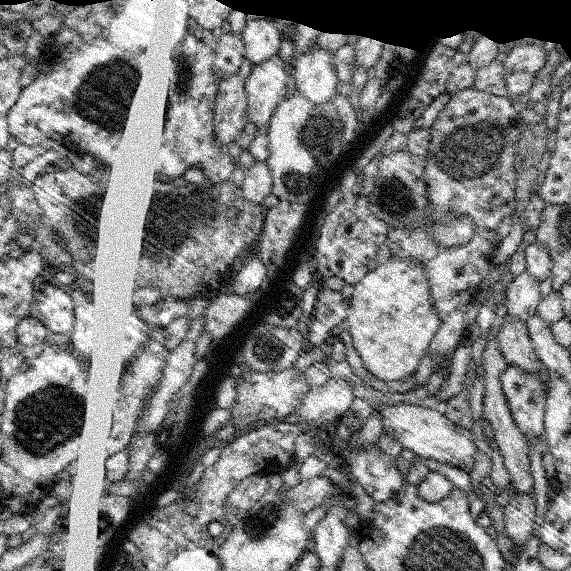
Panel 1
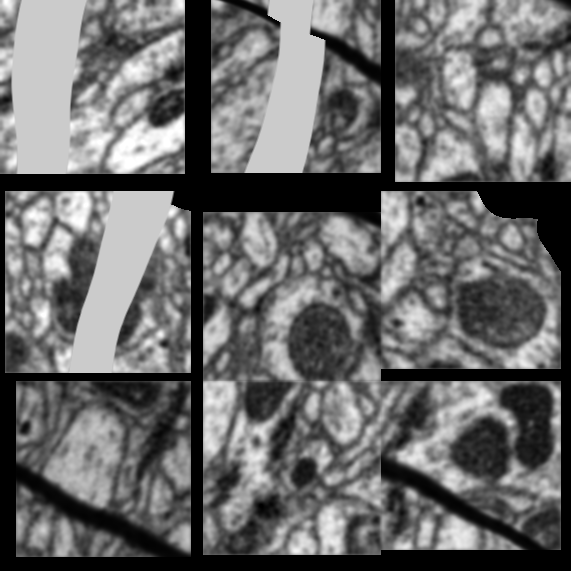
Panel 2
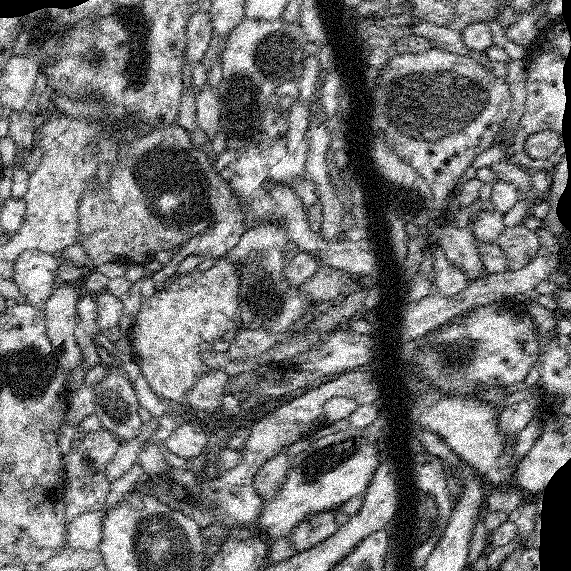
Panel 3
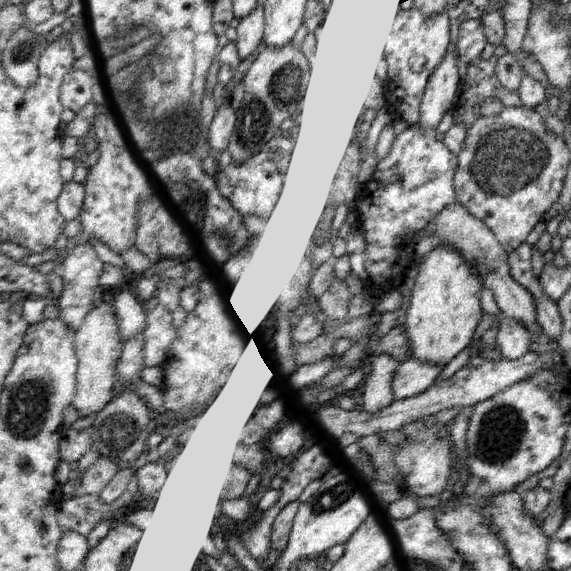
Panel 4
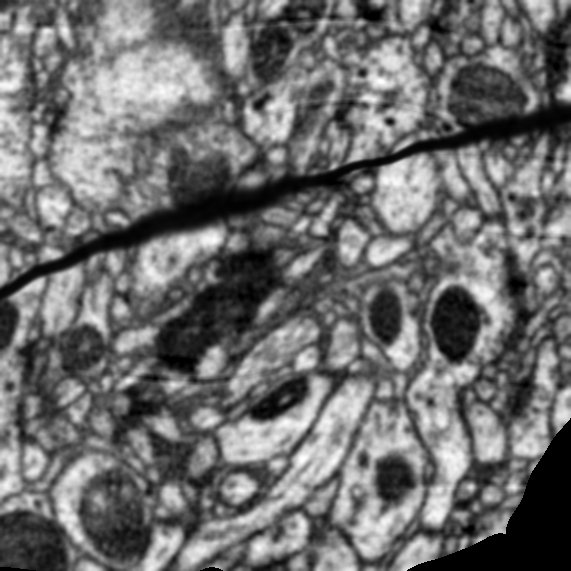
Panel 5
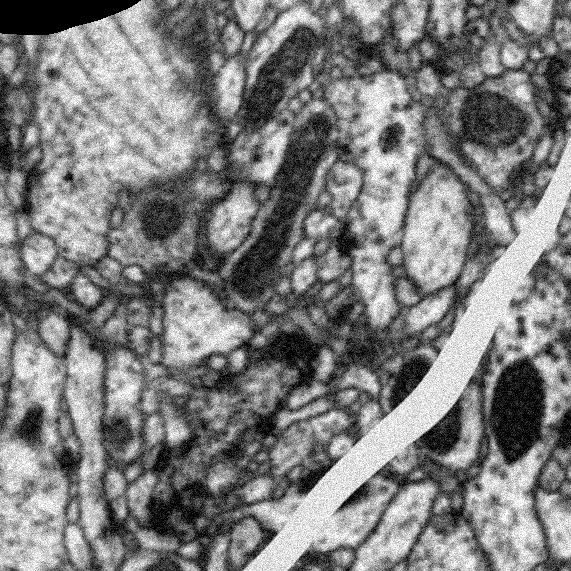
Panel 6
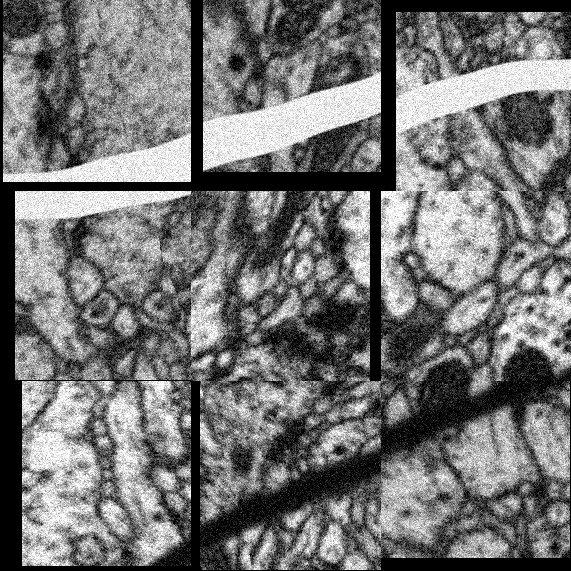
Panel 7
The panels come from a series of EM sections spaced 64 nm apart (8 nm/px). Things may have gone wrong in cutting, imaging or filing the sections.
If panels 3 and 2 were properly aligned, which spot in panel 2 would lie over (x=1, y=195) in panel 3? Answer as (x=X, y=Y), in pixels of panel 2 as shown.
(x=405, y=540)

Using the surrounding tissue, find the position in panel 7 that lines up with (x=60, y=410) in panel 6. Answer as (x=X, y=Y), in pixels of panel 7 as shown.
(x=97, y=419)

